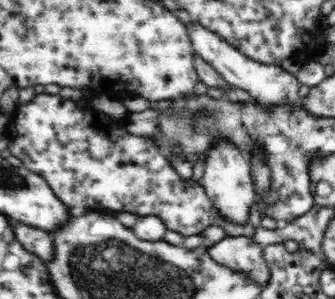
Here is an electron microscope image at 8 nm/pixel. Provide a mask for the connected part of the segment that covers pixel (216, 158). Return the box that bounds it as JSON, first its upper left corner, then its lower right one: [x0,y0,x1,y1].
[199,139,257,224]

